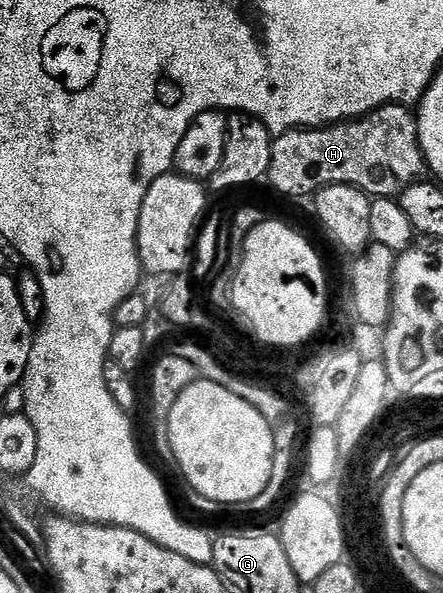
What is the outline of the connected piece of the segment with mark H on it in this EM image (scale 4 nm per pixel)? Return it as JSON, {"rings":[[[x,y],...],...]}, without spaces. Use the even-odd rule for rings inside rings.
{"rings":[[[392,104],[334,126],[282,131],[271,143],[266,181],[287,198],[303,198],[327,186],[345,184],[365,191],[372,199],[398,199],[427,170],[419,146],[419,119],[407,110],[406,105]]]}

